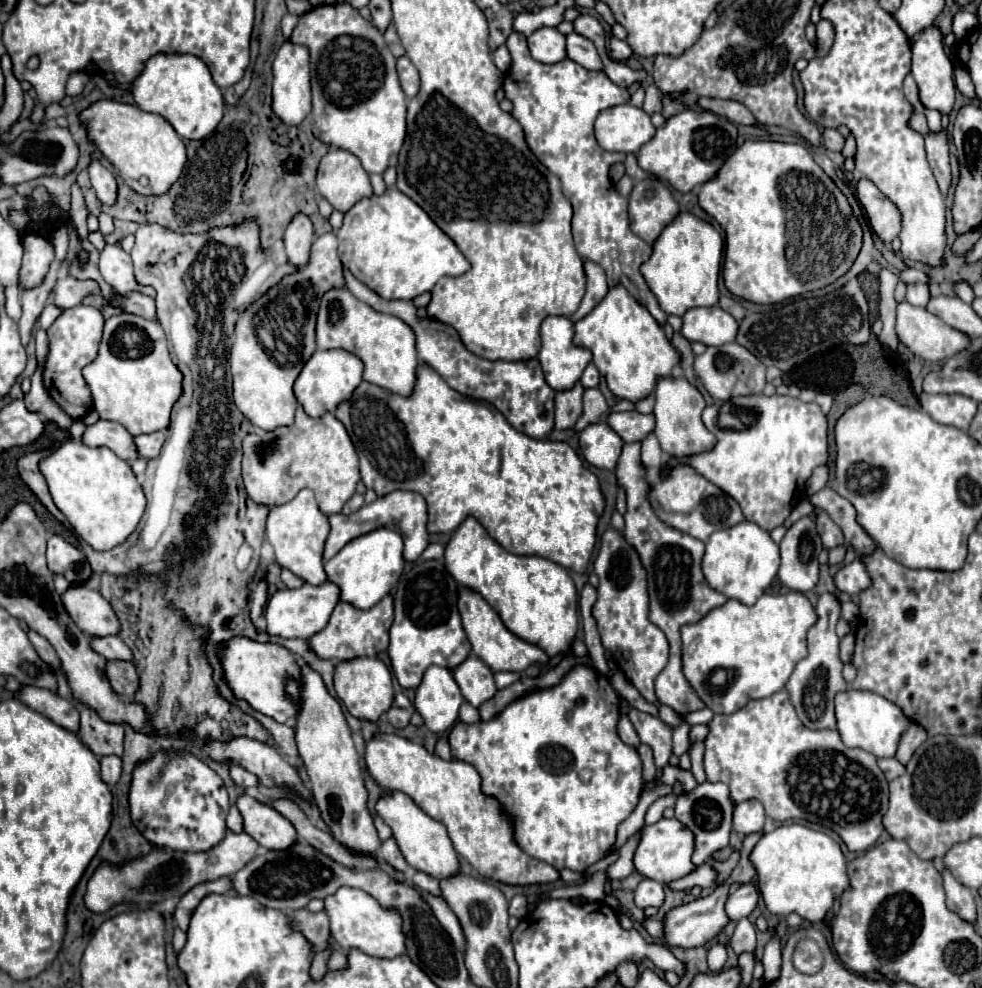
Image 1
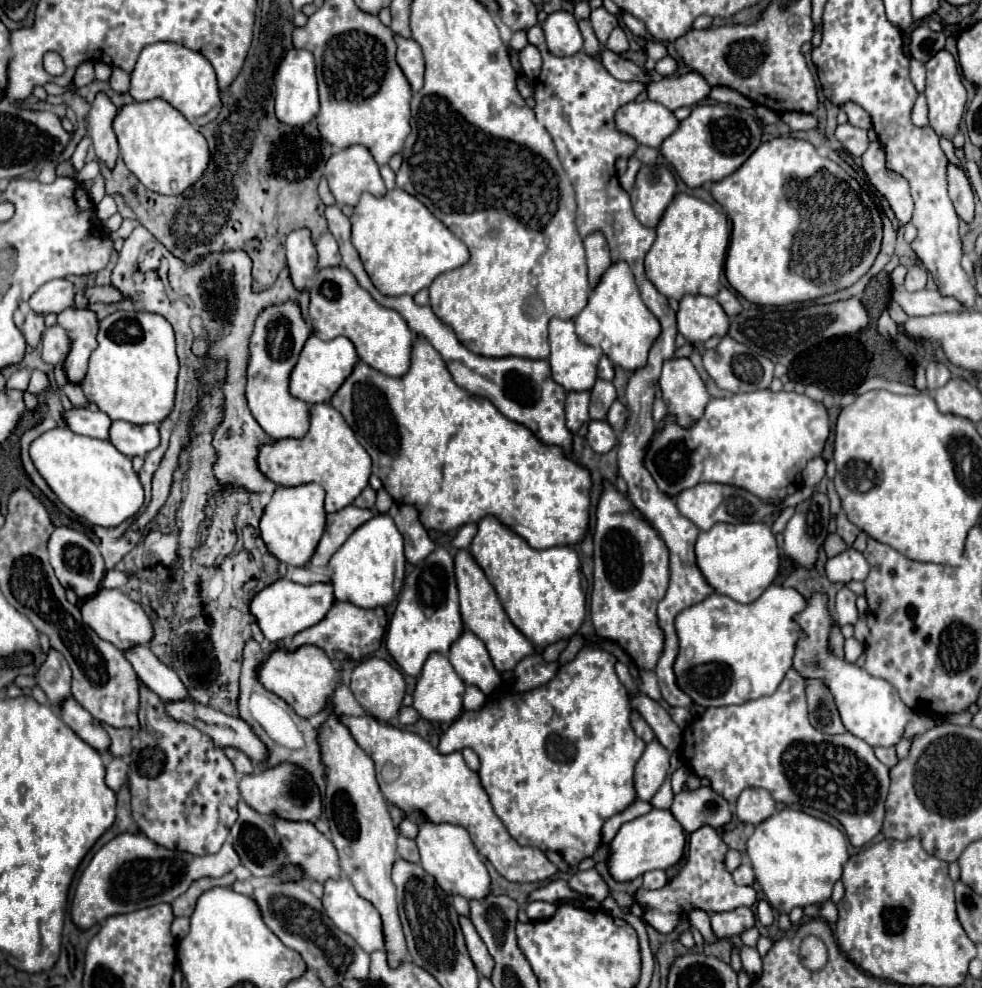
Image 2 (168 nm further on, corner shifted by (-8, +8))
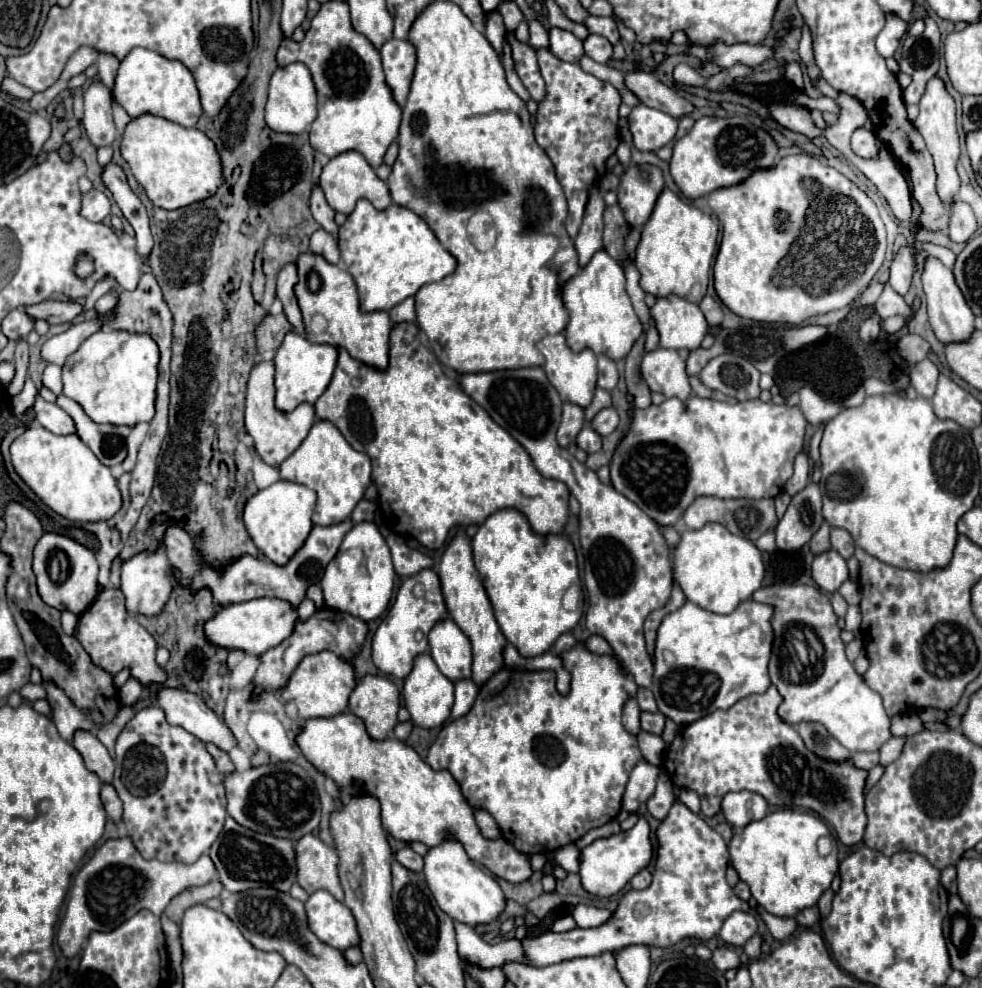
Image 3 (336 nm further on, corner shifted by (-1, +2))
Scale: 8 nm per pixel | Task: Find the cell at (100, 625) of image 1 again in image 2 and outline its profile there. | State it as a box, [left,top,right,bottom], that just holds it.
[81,588,153,650]

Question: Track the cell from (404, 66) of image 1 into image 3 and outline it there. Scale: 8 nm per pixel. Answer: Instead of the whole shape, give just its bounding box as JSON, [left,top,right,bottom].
[380,38,416,106]

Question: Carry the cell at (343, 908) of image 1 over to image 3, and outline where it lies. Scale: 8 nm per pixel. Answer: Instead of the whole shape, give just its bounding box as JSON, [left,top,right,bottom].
[306,890,360,950]

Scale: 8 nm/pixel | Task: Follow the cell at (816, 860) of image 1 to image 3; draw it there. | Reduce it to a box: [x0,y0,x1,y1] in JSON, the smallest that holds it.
[728,808,838,916]

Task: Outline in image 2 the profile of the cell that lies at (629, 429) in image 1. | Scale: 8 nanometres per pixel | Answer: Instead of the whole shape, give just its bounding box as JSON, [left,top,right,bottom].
[607,400,629,432]

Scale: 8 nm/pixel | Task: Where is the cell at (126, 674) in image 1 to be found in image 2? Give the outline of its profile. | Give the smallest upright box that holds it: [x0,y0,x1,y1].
[129,682,241,856]

